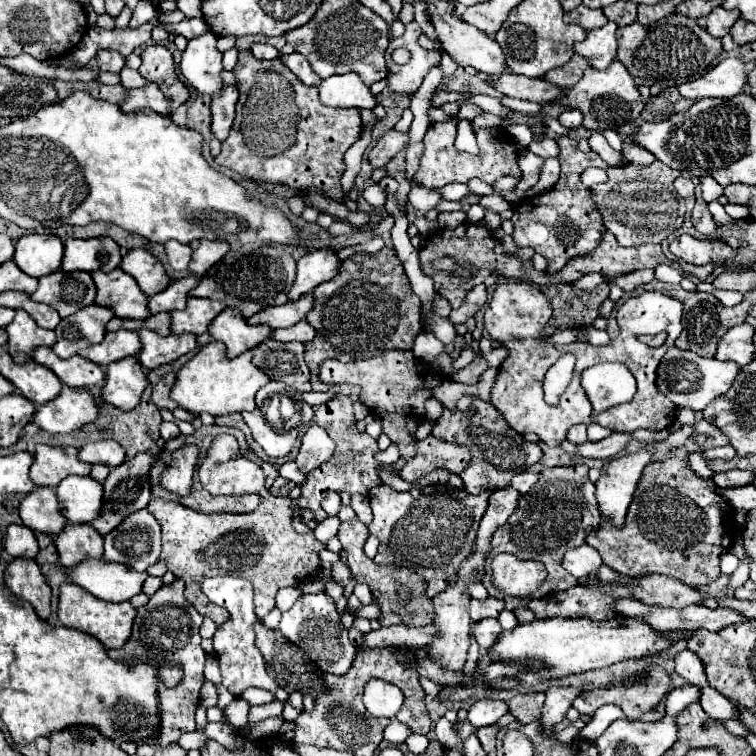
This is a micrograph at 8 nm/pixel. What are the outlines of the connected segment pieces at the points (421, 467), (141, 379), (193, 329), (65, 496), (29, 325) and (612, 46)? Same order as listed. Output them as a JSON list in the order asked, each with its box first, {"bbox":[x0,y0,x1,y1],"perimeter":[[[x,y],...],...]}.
[{"bbox":[400,435,470,481],"perimeter":[[[428,435],[424,441],[418,441],[418,455],[412,457],[412,463],[406,463],[400,471],[404,481],[418,481],[420,477],[428,475],[436,467],[446,467],[448,471],[462,473],[470,463],[470,451],[464,445],[446,443],[434,435]]]},{"bbox":[102,357,148,411],"perimeter":[[[126,357],[106,367],[106,383],[102,387],[102,399],[122,411],[130,411],[140,403],[140,397],[148,385],[148,377],[136,357]]]},{"bbox":[172,297,226,335],"perimeter":[[[190,297],[188,307],[184,311],[174,311],[172,315],[172,333],[194,333],[202,335],[208,331],[208,325],[214,321],[214,317],[224,309],[226,305],[222,301],[214,299],[198,299]]]},{"bbox":[58,477,102,523],"perimeter":[[[66,477],[58,487],[58,501],[70,523],[92,523],[102,509],[102,485],[92,477]]]},{"bbox":[6,311,56,363],"perimeter":[[[16,311],[14,321],[6,327],[8,331],[8,351],[16,363],[26,363],[32,359],[36,347],[52,347],[56,343],[54,331],[46,331],[36,325],[36,321],[26,311]]]},{"bbox":[574,21,618,71],"perimeter":[[[608,21],[604,27],[588,31],[586,41],[574,45],[574,51],[578,55],[582,55],[590,67],[594,67],[598,71],[606,69],[616,57],[616,49],[618,49],[616,29],[618,27],[612,21]]]}]

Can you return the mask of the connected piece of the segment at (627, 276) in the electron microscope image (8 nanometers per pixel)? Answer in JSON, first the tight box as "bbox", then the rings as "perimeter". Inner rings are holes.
{"bbox":[606,269,654,293],"perimeter":[[[640,269],[640,271],[630,271],[630,273],[624,273],[624,275],[616,275],[616,277],[606,277],[608,283],[618,285],[624,293],[630,293],[638,285],[648,283],[652,279],[654,279],[654,269]]]}

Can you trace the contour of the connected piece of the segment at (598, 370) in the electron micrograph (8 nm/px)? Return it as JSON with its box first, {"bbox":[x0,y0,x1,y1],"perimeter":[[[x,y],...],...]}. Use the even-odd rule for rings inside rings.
{"bbox":[582,363,636,413],"perimeter":[[[602,363],[586,369],[582,373],[582,387],[586,389],[586,395],[594,411],[600,413],[612,405],[626,403],[636,393],[636,381],[632,373],[626,369],[626,365],[618,363]],[[596,391],[596,393],[588,393]]]}

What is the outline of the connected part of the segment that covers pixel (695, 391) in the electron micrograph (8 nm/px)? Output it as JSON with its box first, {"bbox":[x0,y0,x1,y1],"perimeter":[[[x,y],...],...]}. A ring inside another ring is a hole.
{"bbox":[656,347,740,411],"perimeter":[[[672,347],[664,355],[664,359],[658,367],[658,381],[656,383],[658,383],[660,393],[668,395],[670,401],[674,401],[676,405],[686,405],[694,411],[702,411],[712,399],[716,399],[718,395],[724,395],[732,387],[738,373],[740,373],[740,365],[734,361],[706,359],[696,353]]]}

